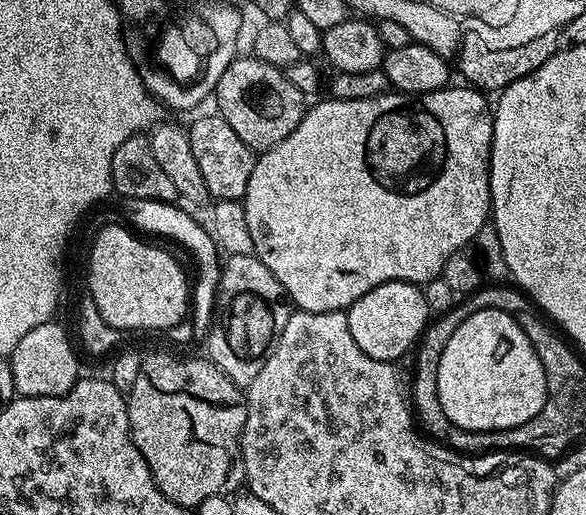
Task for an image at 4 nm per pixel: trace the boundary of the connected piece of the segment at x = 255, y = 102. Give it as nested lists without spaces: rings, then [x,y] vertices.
[[[255,58],[247,59],[232,60],[230,66],[226,66],[222,78],[218,78],[214,93],[215,111],[223,120],[230,122],[234,134],[238,134],[238,138],[242,138],[242,142],[246,142],[246,146],[252,149],[253,153],[259,154],[278,146],[278,142],[282,142],[282,138],[286,138],[298,126],[298,122],[302,122],[306,111],[306,97],[300,93],[298,86],[290,83],[290,78],[286,78],[281,69]]]

